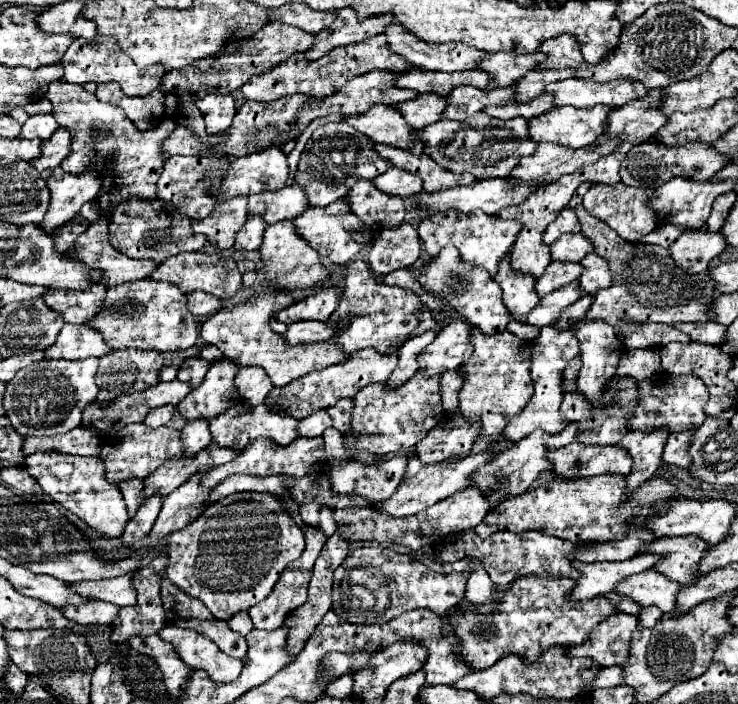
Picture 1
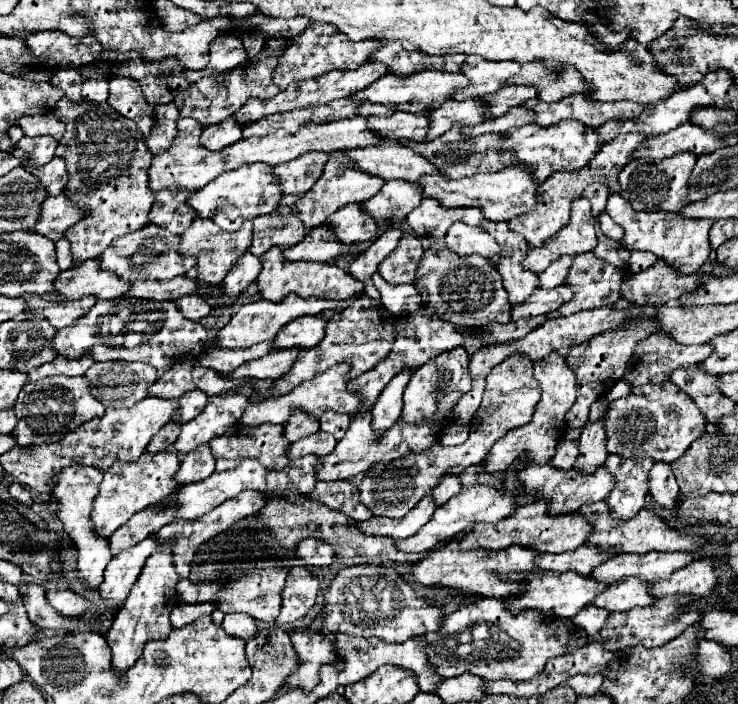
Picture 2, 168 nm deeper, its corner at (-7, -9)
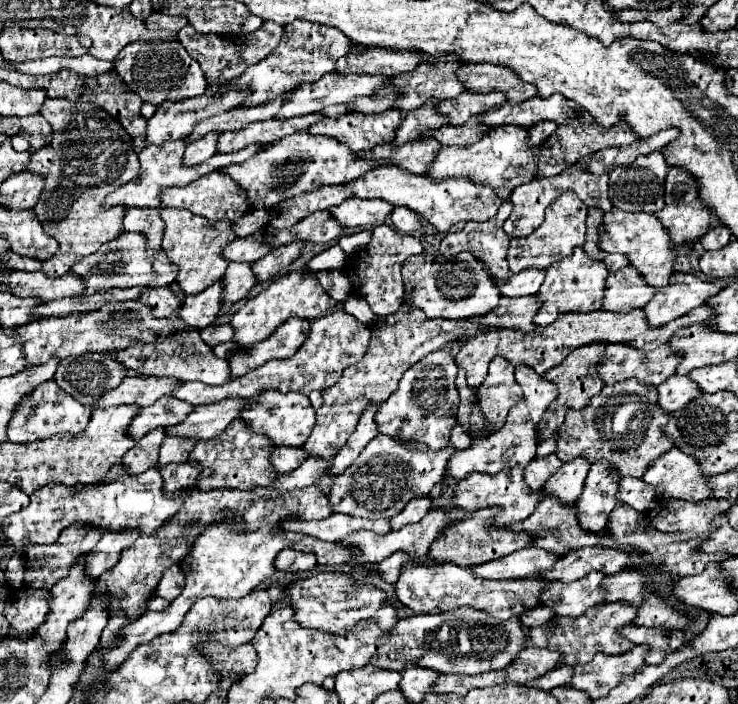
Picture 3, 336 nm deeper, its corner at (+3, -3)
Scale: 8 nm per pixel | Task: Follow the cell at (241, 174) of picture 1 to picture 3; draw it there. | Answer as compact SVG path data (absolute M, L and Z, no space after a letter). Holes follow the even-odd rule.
M213 171L213 173L209 173L209 177L201 177L201 179L193 181L193 185L185 185L185 189L163 189L161 205L189 209L191 213L207 217L211 221L217 221L217 219L237 221L239 217L243 217L249 211L247 193L223 171Z

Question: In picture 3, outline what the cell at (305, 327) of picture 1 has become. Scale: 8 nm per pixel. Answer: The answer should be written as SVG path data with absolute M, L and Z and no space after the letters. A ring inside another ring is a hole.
M197 329L177 331L173 337L167 337L165 341L155 341L149 345L129 345L129 349L107 353L113 359L121 361L125 367L141 373L141 375L155 375L155 377L175 377L179 381L201 381L209 385L223 385L225 381L231 381L231 367L229 361L219 359L213 355L213 349L205 345L199 337Z

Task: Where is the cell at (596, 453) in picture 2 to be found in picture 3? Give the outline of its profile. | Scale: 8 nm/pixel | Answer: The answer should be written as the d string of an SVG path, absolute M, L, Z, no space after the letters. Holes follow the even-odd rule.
M575 457L571 461L565 461L563 467L553 477L549 477L545 489L549 489L551 495L559 497L563 503L575 503L581 495L587 473L589 461L583 457Z

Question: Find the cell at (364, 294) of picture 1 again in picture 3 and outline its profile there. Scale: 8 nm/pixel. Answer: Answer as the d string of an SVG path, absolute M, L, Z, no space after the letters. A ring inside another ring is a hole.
M343 309L333 311L325 317L319 317L311 323L311 333L301 345L301 349L287 359L273 359L265 365L249 371L243 377L237 377L233 381L227 381L225 385L205 385L205 383L183 383L177 391L173 391L173 397L183 399L191 405L205 405L205 403L217 403L227 397L255 397L257 393L263 393L265 389L277 389L281 393L303 393L309 395L311 391L323 391L331 385L335 385L341 379L341 373L345 367L361 361L369 349L371 341L371 327L357 321L353 315L345 313Z

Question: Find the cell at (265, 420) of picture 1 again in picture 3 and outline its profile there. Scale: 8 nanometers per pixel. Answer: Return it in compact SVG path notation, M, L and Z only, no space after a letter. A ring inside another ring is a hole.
M235 419L225 433L207 439L207 441L197 441L195 449L191 451L191 461L197 461L203 471L197 483L197 489L201 491L209 491L209 489L217 489L217 487L237 487L237 489L255 489L255 487L267 487L273 485L273 481L277 479L277 471L271 465L269 453L271 453L273 445L269 441L269 437L253 433L249 429L249 425L245 425L245 421Z

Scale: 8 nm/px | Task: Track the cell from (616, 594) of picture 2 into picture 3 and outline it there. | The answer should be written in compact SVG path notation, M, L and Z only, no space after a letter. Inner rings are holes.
M593 571L573 583L555 581L553 585L549 585L549 589L545 589L545 605L551 607L557 615L579 617L589 607L605 601L607 591L603 589L603 579L603 573Z

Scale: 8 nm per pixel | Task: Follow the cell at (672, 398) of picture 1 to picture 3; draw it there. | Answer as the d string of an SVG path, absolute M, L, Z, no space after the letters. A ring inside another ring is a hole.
M625 379L615 385L605 385L603 391L589 401L581 411L567 413L559 427L557 455L561 461L585 457L589 463L607 459L623 477L643 477L645 469L673 447L673 439L665 435L665 425L671 413L657 403L659 391L655 385L643 385L637 379ZM629 411L637 411L629 417Z

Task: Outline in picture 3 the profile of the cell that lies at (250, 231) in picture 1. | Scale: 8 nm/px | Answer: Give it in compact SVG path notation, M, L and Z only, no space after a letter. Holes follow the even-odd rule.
M217 281L217 285L211 285L203 293L185 297L179 317L183 319L185 325L203 329L213 325L221 305L223 305L223 281Z

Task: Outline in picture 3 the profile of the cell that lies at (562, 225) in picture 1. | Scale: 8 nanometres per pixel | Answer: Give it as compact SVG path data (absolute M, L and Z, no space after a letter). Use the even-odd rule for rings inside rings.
M565 191L549 209L545 209L545 221L527 237L511 239L509 251L507 251L507 263L513 273L519 273L529 267L545 269L551 263L559 261L561 257L569 255L573 247L581 247L585 243L585 215L587 215L587 205L573 193Z

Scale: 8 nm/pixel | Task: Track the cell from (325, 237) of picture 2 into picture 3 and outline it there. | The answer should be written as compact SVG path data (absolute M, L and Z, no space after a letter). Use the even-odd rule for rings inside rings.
M293 241L289 245L281 245L267 253L263 259L253 263L253 271L259 277L259 281L269 281L275 279L281 271L285 271L303 251L305 241Z

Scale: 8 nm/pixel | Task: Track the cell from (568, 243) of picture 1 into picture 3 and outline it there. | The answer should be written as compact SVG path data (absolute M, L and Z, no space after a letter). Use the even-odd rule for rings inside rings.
M525 269L525 271L513 273L505 283L497 281L497 287L501 289L501 295L507 295L507 297L535 295L543 279L545 279L545 269Z

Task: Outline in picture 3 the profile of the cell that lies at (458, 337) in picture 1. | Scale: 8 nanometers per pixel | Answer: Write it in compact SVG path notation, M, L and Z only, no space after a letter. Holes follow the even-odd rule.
M435 351L425 355L413 369L407 369L399 381L397 391L377 409L375 421L379 433L397 437L401 441L425 443L429 449L441 449L449 441L451 427L455 425L455 415L459 407L459 391L455 387L457 365L447 351Z

